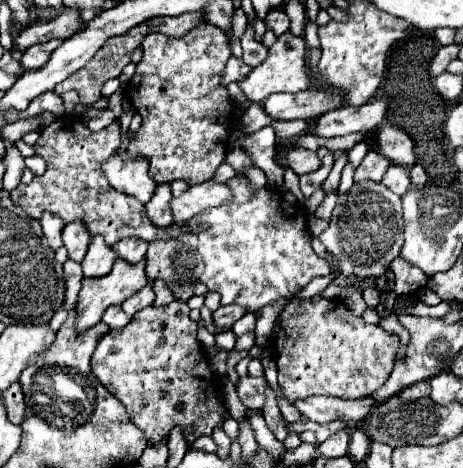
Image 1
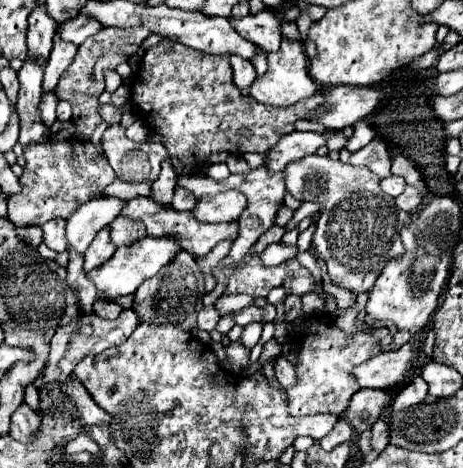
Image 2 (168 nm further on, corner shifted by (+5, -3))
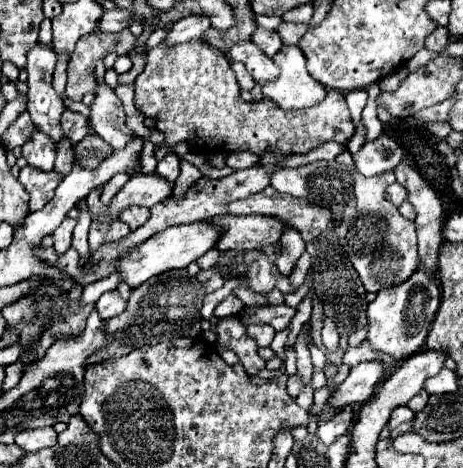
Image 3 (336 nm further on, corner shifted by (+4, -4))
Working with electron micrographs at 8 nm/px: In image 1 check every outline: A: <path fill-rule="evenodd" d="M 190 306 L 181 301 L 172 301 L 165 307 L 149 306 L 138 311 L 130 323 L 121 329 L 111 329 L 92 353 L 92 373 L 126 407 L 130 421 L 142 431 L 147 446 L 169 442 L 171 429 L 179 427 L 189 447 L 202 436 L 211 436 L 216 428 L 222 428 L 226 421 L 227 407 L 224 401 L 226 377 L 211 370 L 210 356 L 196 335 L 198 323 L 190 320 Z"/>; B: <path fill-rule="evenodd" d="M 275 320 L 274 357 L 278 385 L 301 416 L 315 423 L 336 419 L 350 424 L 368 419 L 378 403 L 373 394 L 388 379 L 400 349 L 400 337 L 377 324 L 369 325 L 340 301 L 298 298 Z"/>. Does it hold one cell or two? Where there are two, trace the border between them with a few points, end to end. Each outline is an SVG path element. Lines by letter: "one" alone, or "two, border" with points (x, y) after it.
A: one
B: two, border (372, 396), (366, 395), (348, 399), (333, 395), (313, 395), (292, 402)

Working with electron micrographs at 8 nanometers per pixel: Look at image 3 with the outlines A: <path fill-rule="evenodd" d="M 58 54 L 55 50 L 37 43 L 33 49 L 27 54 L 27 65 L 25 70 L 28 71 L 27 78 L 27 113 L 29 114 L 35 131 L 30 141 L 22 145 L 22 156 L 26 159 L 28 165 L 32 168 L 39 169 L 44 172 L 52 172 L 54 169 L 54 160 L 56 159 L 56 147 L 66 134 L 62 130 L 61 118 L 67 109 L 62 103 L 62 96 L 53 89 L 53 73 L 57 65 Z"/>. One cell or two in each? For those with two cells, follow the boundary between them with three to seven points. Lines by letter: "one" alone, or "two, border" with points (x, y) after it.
A: two, border (35, 130), (38, 129), (43, 132), (51, 140), (55, 148)

